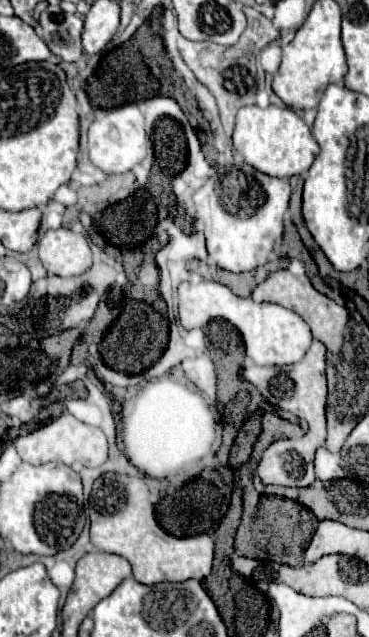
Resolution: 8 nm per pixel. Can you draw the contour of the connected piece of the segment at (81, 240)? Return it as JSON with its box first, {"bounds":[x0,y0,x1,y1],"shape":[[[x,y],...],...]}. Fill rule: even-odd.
{"bounds":[38,228,92,276],"shape":[[[68,228],[48,230],[38,242],[44,268],[58,276],[78,276],[92,266],[92,250],[84,234]]]}

